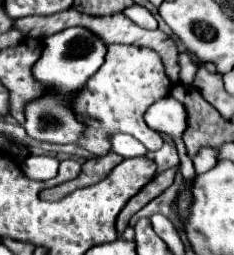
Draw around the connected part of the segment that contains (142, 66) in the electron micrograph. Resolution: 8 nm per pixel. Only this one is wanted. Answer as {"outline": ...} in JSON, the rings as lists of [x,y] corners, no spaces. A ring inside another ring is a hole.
{"outline":[[[110,45],[104,65],[96,71],[96,75],[92,75],[92,79],[86,83],[86,89],[82,89],[72,103],[78,119],[88,125],[80,147],[94,155],[106,155],[106,151],[110,151],[108,137],[114,133],[128,133],[136,137],[148,151],[160,149],[164,141],[146,125],[144,111],[154,101],[170,95],[170,87],[172,83],[166,77],[164,65],[156,51],[134,45]]]}

